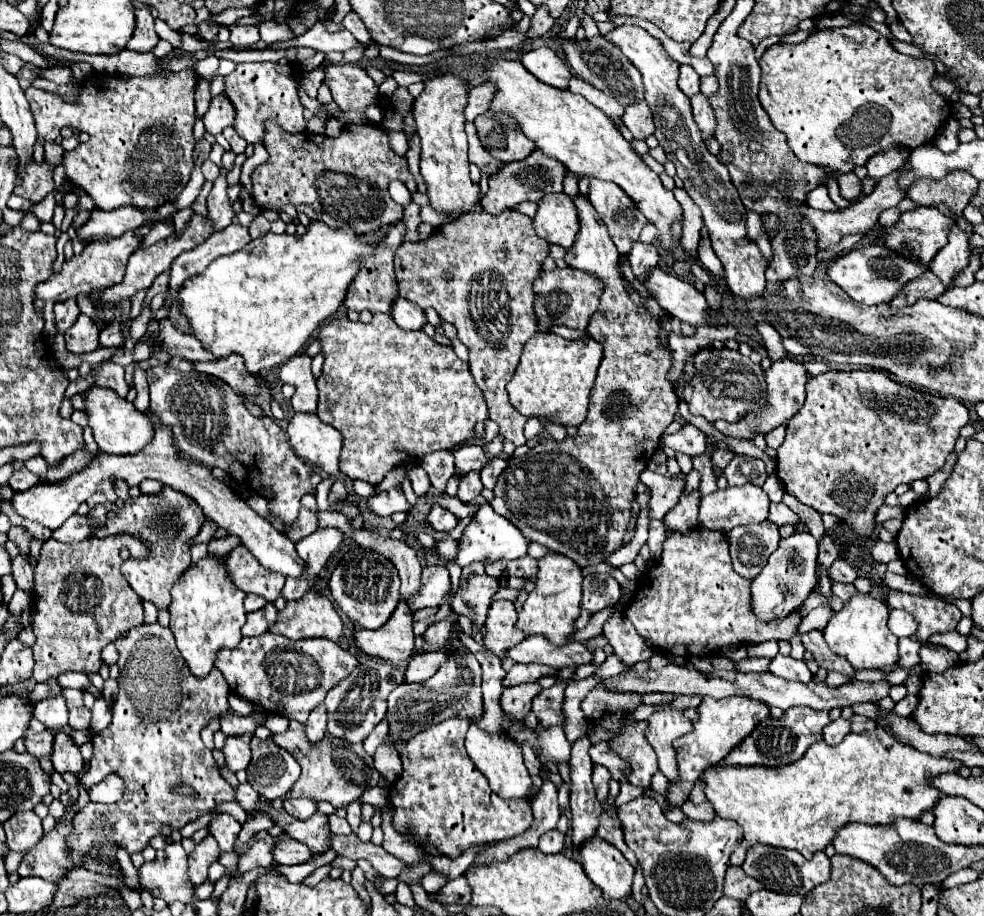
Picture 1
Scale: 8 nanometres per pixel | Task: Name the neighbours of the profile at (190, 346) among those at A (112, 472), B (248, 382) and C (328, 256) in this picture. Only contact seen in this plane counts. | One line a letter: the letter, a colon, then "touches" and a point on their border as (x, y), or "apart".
A: apart
B: touches (205, 361)
C: touches (205, 346)

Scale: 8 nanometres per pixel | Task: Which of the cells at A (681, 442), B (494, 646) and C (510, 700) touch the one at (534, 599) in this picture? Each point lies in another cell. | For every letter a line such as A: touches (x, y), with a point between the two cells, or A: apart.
A: apart
B: touches (518, 627)
C: apart

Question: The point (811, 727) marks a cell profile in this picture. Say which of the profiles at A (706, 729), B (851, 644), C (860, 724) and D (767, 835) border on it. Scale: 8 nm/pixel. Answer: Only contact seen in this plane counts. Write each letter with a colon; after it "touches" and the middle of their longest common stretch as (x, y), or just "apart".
A: touches (743, 738)
B: apart
C: apart
D: touches (773, 767)

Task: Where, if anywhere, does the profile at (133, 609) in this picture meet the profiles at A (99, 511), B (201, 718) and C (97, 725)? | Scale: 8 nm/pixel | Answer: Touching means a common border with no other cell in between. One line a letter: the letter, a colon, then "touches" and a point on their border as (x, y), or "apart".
A: touches (73, 542)
B: touches (127, 631)
C: apart

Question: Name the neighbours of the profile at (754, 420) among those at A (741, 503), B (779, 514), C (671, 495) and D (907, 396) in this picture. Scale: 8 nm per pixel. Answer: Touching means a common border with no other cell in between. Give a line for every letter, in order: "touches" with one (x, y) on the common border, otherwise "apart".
A: apart
B: apart
C: apart
D: touches (803, 402)

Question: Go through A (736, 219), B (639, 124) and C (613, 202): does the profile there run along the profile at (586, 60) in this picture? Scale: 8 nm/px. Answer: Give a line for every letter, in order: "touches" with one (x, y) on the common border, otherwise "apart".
A: touches (630, 62)
B: touches (634, 103)
C: apart

